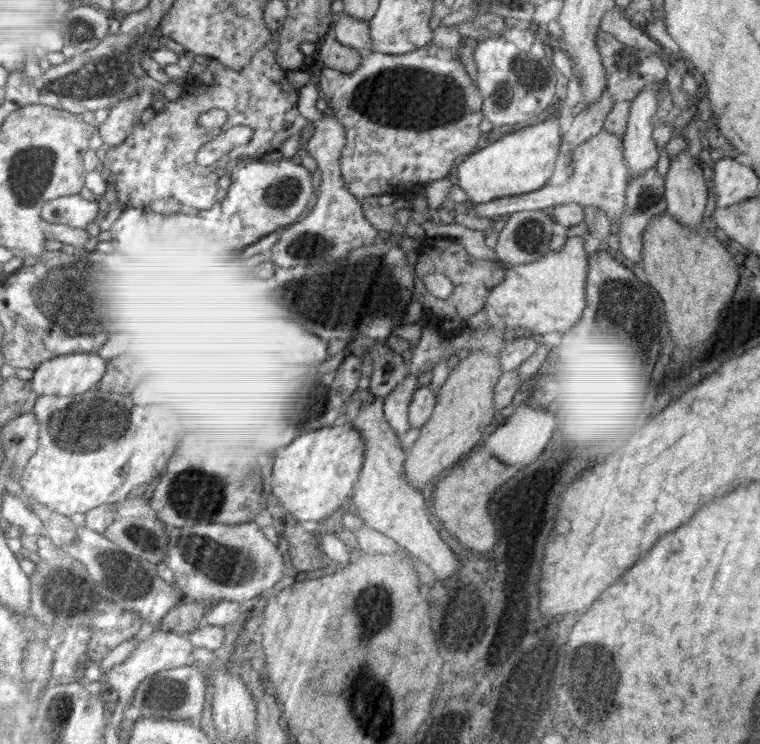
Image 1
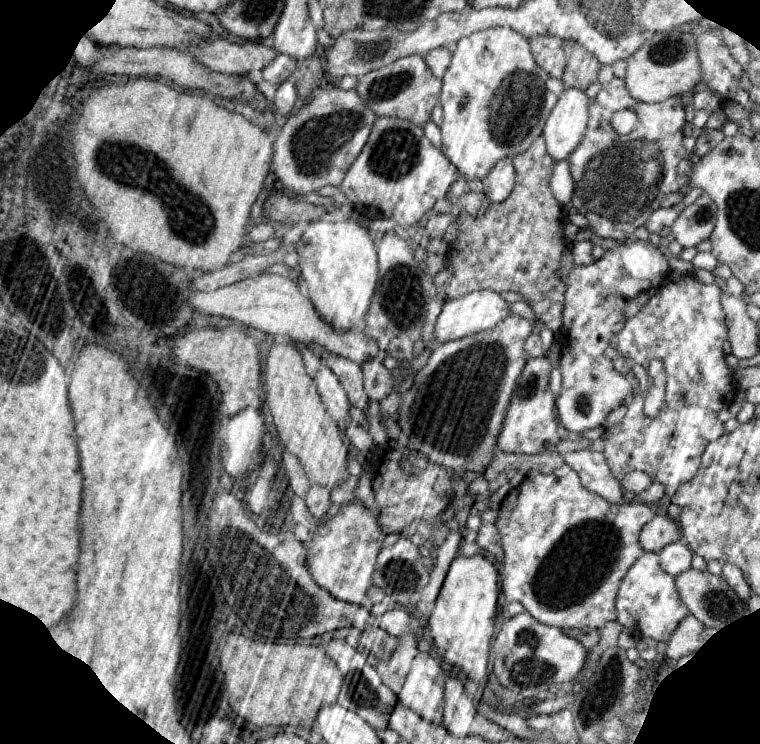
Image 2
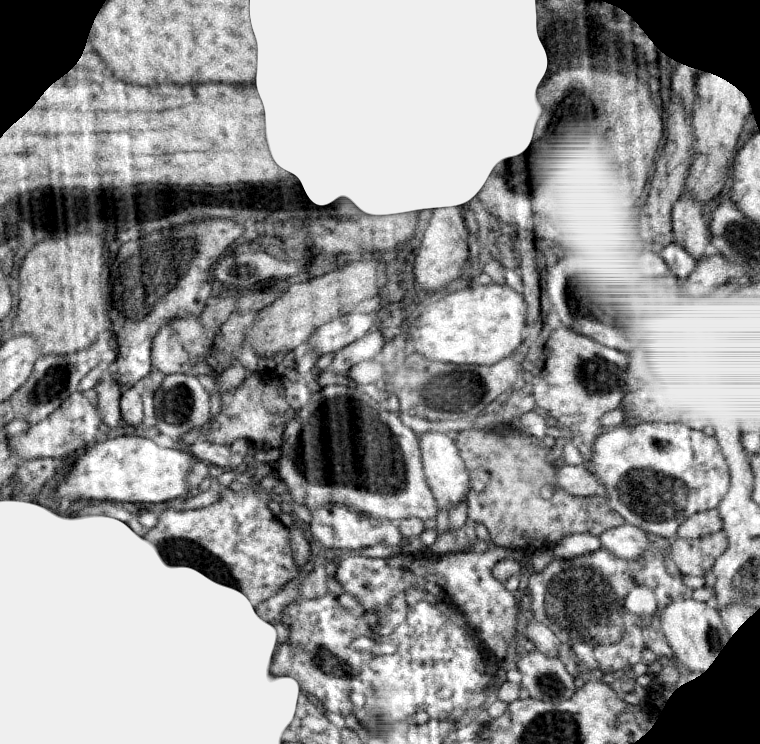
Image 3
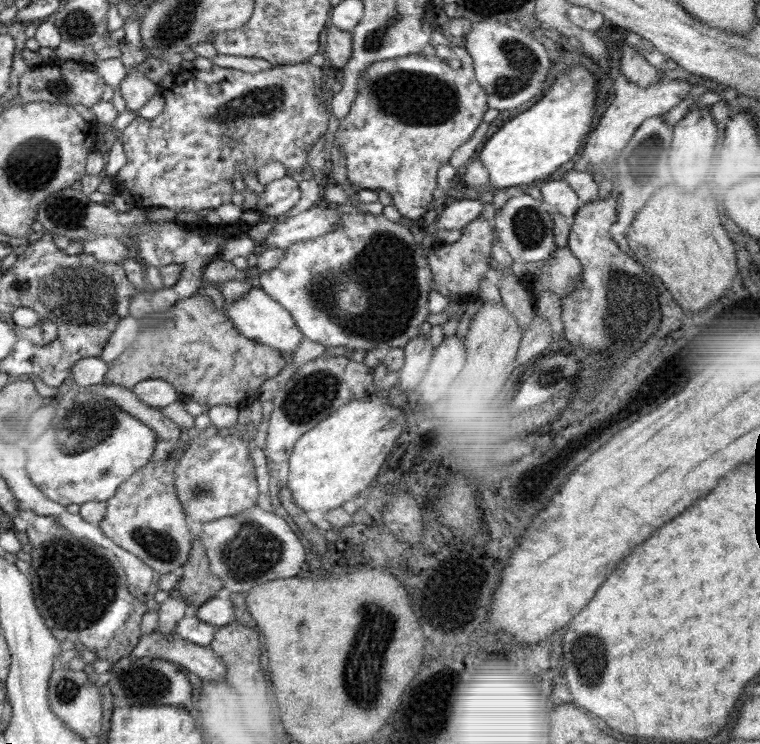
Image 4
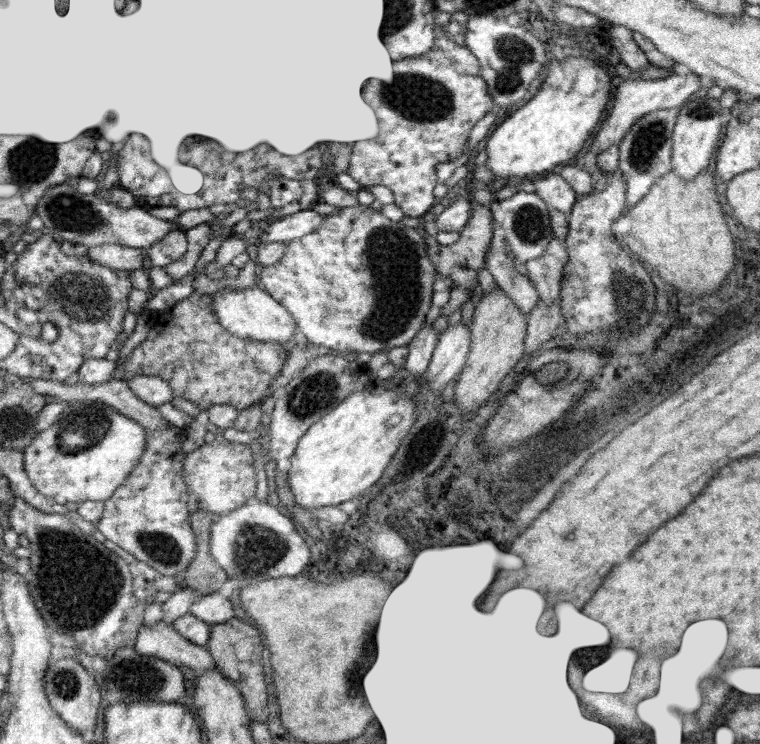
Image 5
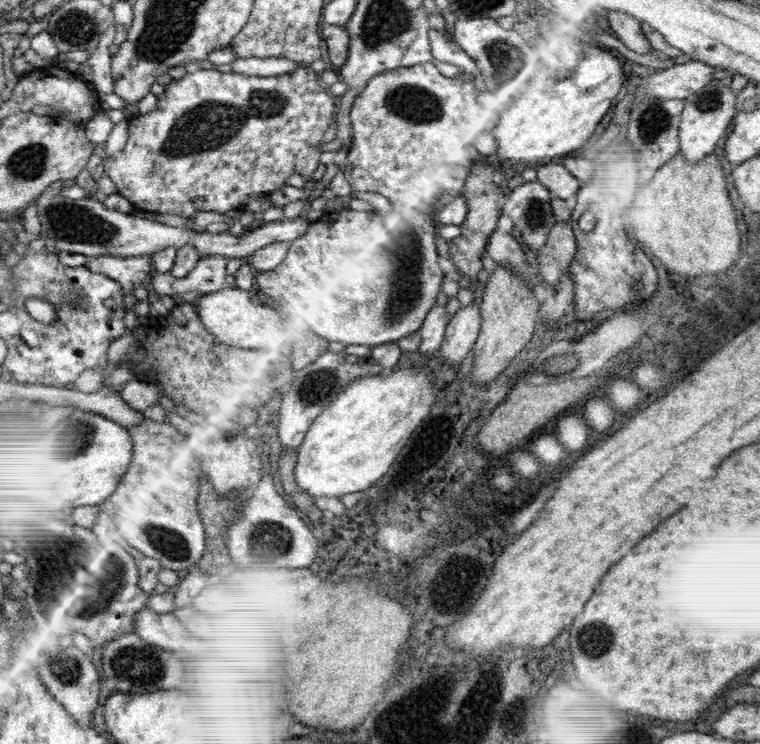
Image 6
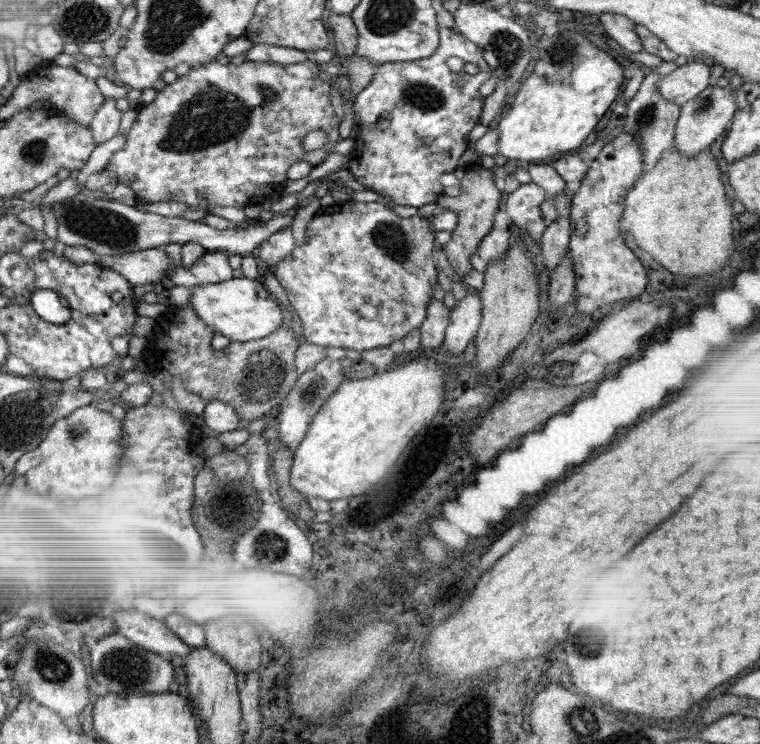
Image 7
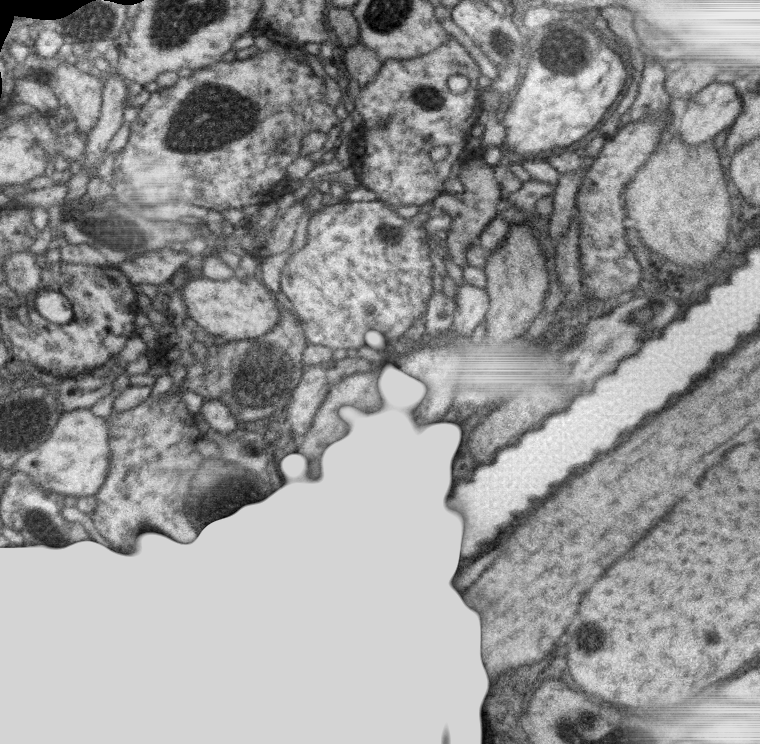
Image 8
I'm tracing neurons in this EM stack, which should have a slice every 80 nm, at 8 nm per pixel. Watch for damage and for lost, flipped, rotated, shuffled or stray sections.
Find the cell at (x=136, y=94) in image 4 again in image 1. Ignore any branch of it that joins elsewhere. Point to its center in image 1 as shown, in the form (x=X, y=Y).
(x=122, y=118)

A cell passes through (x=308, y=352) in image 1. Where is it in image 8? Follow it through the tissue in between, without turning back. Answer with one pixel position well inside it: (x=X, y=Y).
(x=236, y=310)

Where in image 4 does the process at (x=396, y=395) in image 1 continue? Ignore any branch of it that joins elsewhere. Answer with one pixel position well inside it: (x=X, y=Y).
(x=418, y=354)

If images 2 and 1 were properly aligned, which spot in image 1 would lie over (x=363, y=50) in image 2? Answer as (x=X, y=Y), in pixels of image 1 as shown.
(x=135, y=582)

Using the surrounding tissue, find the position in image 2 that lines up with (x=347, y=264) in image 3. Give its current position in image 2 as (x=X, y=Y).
(x=270, y=400)

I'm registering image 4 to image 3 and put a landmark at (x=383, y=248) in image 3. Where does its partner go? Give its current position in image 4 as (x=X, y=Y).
(x=448, y=476)

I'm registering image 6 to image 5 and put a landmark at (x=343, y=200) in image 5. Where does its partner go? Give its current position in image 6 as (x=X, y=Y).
(x=338, y=207)

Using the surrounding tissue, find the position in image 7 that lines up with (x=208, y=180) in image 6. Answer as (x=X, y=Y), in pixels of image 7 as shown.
(x=213, y=173)

